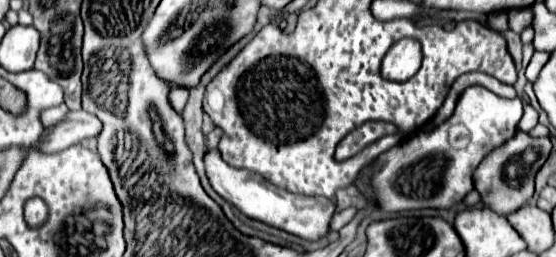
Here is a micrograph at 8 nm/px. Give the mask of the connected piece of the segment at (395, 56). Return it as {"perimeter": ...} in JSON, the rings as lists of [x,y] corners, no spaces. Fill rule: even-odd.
{"perimeter":[[[405,38],[395,43],[385,55],[381,75],[391,81],[407,81],[419,71],[421,62],[420,43],[415,39]]]}

